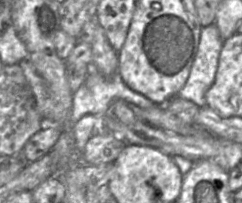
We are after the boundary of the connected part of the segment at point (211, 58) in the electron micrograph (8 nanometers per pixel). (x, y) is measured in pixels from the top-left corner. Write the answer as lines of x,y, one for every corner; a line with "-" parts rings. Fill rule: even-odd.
214,23
202,28
198,50
187,81
177,94
179,97
194,102
200,108
206,107
205,94
215,80
222,45

